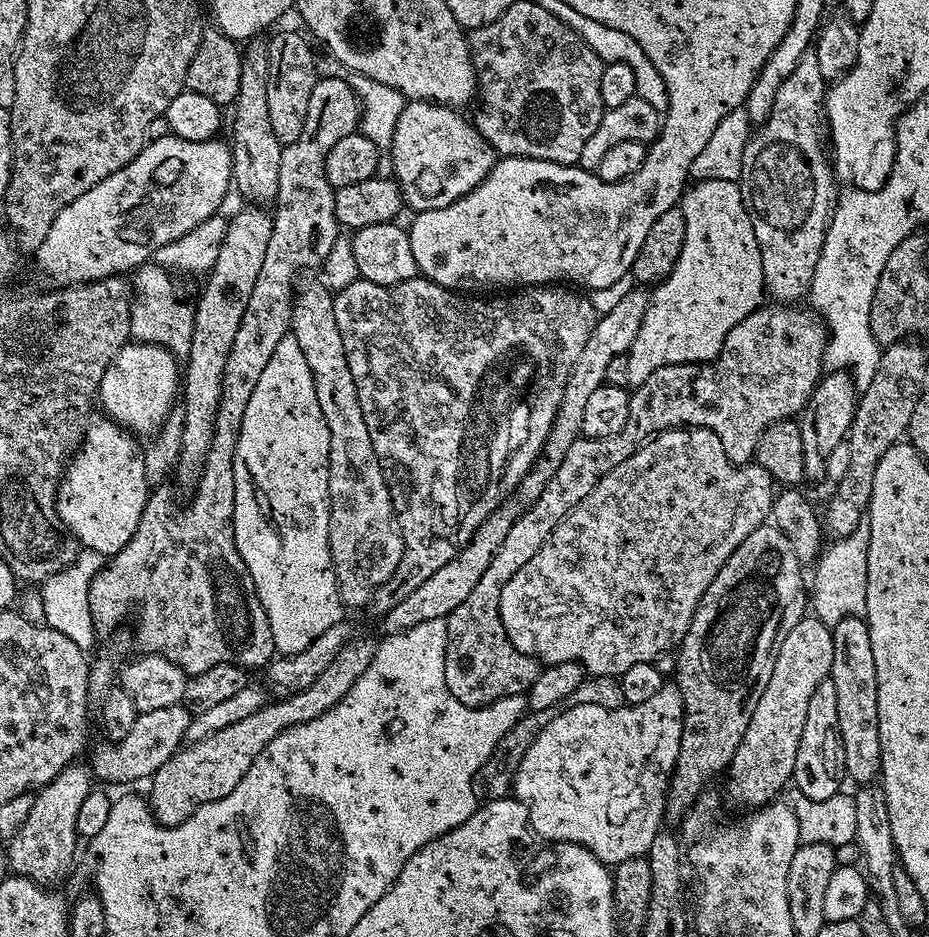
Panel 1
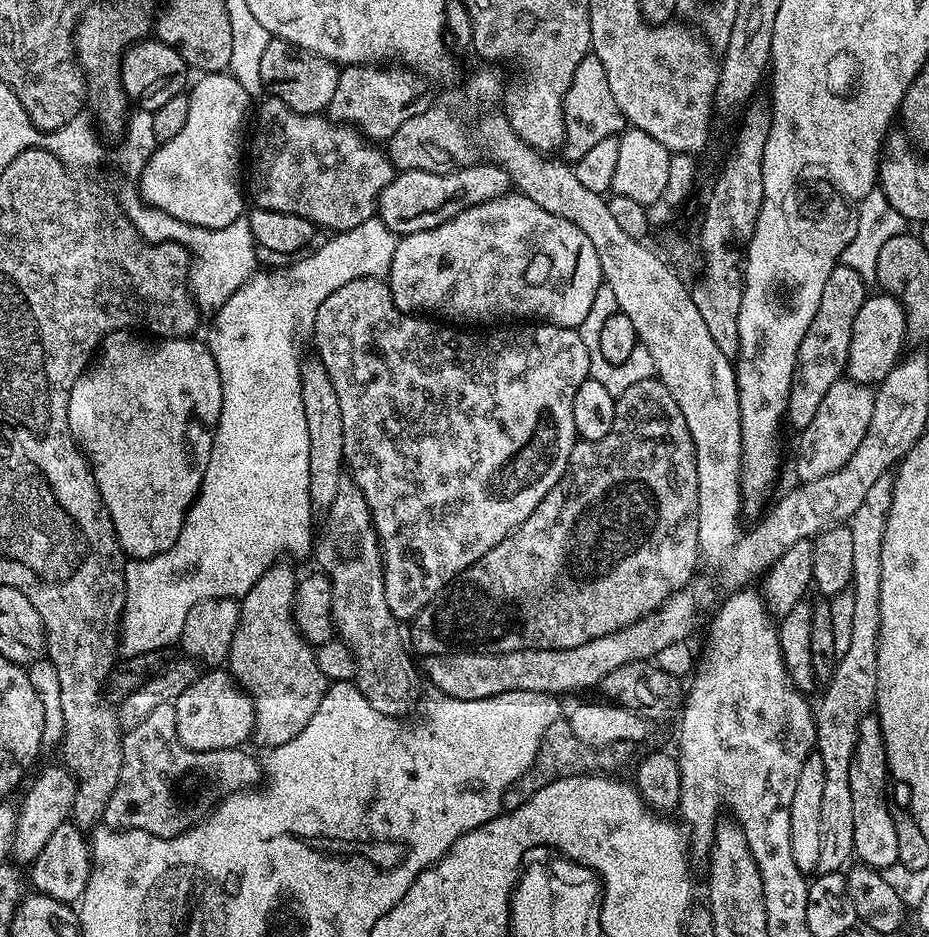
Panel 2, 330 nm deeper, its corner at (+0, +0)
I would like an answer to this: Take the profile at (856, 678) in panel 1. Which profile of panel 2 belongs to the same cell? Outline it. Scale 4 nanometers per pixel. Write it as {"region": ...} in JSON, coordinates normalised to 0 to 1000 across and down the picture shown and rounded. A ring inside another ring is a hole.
{"region":[[[941,762],[928,766],[924,775],[924,792],[915,813],[915,852],[919,855],[919,903],[925,921],[950,928],[967,919],[967,898],[962,887],[960,862],[956,858],[958,825],[954,809],[954,792],[949,788],[947,767]]]}

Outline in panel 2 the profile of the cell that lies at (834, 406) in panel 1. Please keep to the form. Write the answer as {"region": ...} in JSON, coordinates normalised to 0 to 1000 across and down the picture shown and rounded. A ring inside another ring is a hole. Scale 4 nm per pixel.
{"region":[[[935,314],[930,319],[928,331],[924,331],[924,335],[919,335],[919,348],[915,352],[912,404],[935,412],[949,409],[954,399],[958,399],[958,395],[962,395],[964,388],[971,383],[977,358],[975,335],[969,321],[959,314],[946,315]]]}

